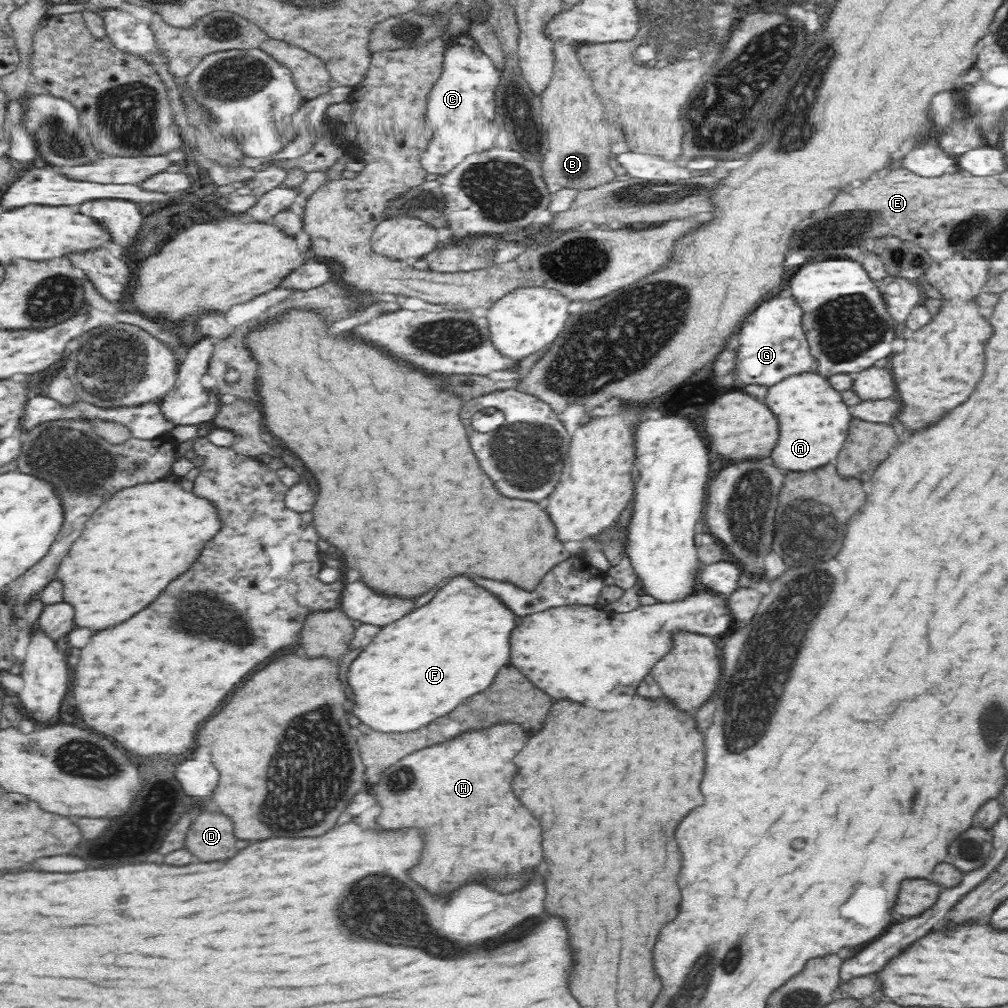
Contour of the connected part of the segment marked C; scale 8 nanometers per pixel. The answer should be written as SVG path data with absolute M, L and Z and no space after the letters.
M470 35L455 38L456 46L446 46L442 72L428 96L426 124L436 124L433 136L424 151L419 152L419 167L431 174L442 176L472 153L494 146L501 131L494 125L496 104L494 95L499 83L499 73L493 61Z

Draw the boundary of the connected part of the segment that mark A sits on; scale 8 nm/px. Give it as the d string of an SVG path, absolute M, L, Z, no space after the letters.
M817 370L804 371L785 376L767 390L764 401L780 422L780 438L771 452L774 462L788 471L814 469L834 462L847 437L852 413L831 381Z

